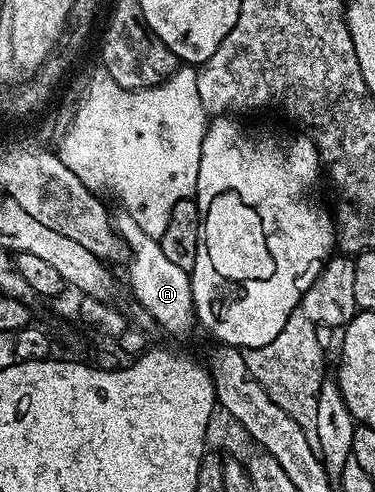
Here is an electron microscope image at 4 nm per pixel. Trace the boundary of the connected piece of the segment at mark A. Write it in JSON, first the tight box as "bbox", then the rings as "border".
{"bbox":[112,209,195,334],"border":[[[118,209],[112,215],[116,233],[125,244],[129,286],[137,302],[169,334],[189,334],[195,330],[195,311],[191,292],[190,271],[179,268],[163,252],[158,239],[147,236],[126,210]]]}

